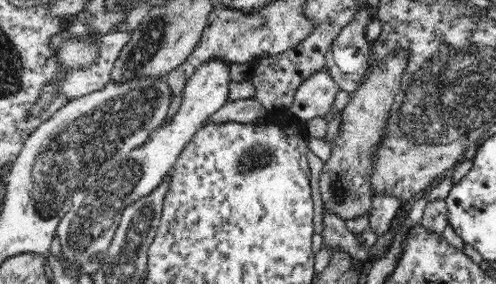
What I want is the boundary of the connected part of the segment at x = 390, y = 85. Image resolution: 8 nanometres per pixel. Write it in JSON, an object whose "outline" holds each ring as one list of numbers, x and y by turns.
{"outline":[[395,52,386,57,382,68,376,67,373,72,366,75,363,85,351,94,348,104,342,109,342,117,339,135,333,140,332,152,328,162,325,163,319,178,319,187,322,197,322,204,329,214,339,216,341,220,347,221,361,217,372,210,372,173,374,170,374,155,378,145,384,138,387,119,390,117,390,109,394,97,402,89,402,75,407,67,407,52]]}

